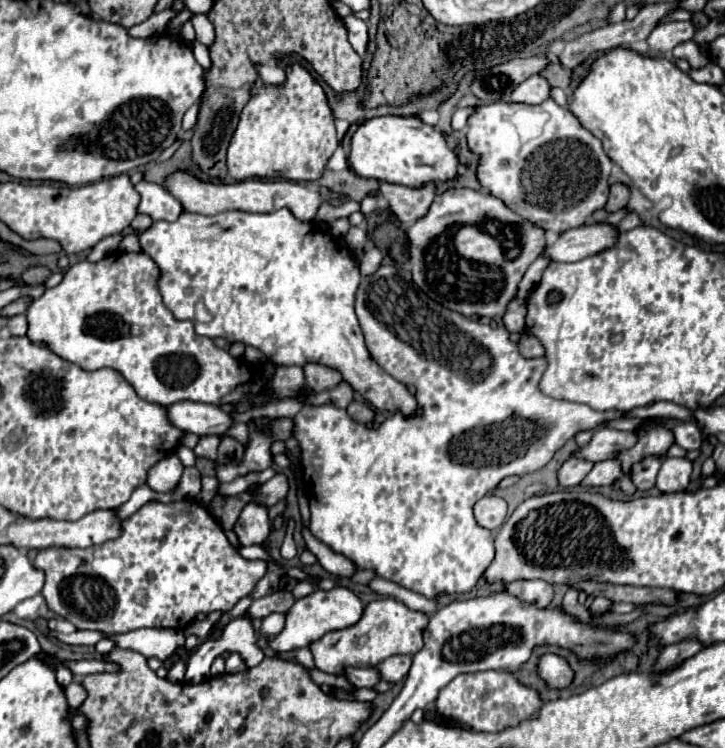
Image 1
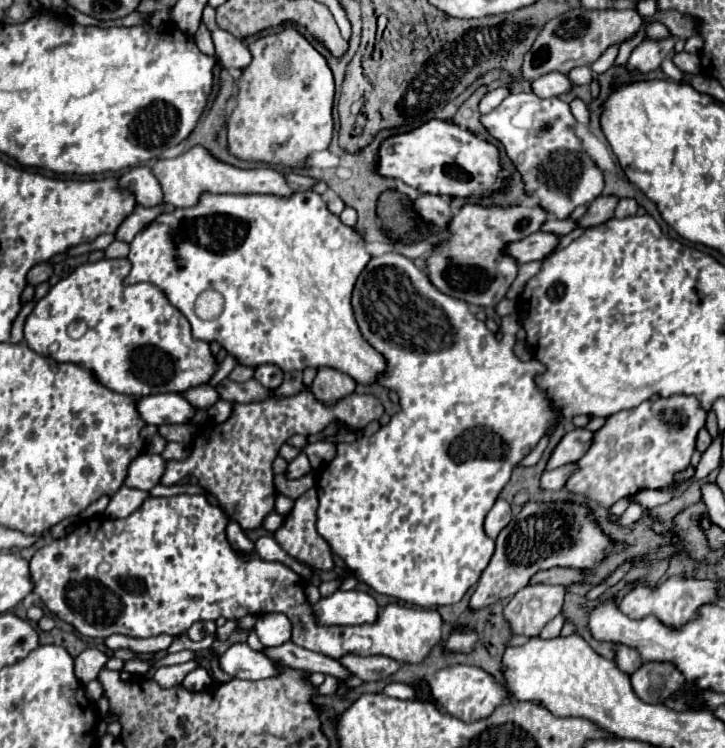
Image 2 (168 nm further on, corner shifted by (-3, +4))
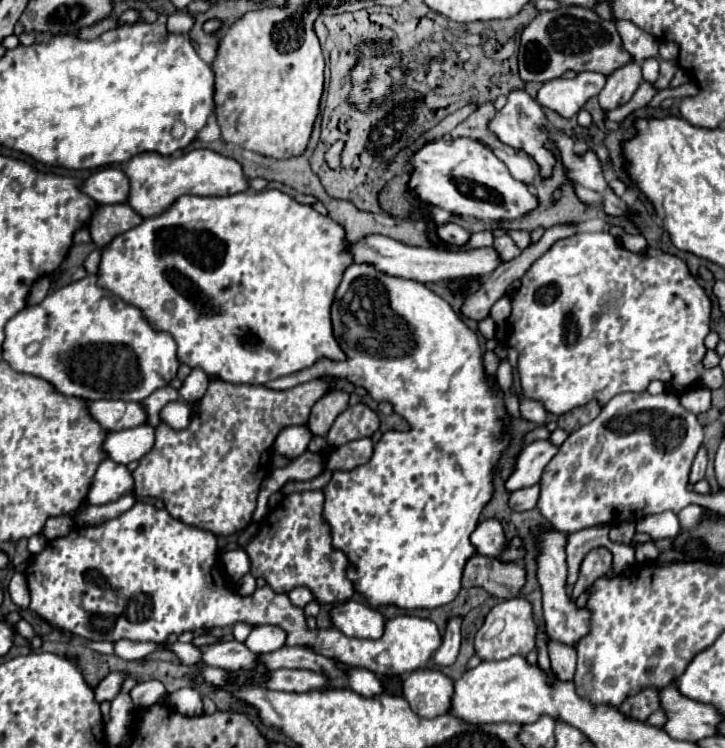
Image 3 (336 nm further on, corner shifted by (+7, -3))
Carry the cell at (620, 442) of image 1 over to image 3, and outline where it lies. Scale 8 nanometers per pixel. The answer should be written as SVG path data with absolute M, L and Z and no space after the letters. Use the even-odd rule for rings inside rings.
M536 440L532 444L526 444L516 458L510 478L504 484L506 492L514 492L520 488L538 484L546 464L552 460L556 452L558 452L558 446L550 444L548 440Z

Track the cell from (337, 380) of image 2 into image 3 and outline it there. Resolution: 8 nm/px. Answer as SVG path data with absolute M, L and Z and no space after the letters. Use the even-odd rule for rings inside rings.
M330 392L328 396L320 398L310 414L308 428L314 436L326 436L330 426L334 424L336 416L348 408L348 394L346 392Z

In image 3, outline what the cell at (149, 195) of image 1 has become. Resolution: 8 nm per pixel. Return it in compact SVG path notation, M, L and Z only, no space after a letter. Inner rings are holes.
M108 166L90 174L80 184L80 190L98 204L124 204L130 192L130 182L120 168Z

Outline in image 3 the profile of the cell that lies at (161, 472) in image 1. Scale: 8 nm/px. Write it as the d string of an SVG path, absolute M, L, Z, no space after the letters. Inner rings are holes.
M102 460L94 472L88 488L88 500L92 504L108 504L116 496L124 496L132 490L132 474L124 464L112 464L112 460Z

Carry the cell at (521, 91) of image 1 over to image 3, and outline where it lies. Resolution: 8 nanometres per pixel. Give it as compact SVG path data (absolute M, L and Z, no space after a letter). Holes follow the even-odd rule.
M578 72L578 76L564 80L556 78L546 82L538 92L538 102L560 116L574 116L578 110L604 88L606 76L600 72Z

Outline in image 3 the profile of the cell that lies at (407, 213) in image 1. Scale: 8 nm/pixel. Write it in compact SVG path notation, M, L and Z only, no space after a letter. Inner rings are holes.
M444 224L438 228L438 236L454 246L464 246L470 240L470 234L458 224Z

